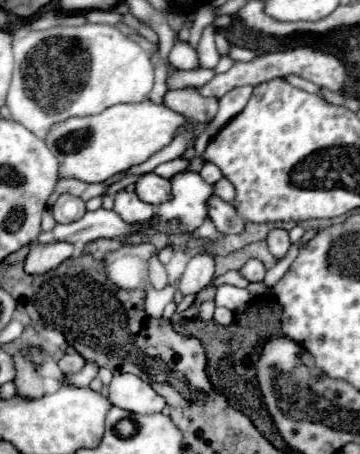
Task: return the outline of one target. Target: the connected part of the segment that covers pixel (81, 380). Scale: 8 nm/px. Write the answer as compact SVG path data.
M87 362L79 372L71 372L71 374L63 374L65 376L65 384L69 386L89 386L89 382L97 376L99 366L93 362Z

